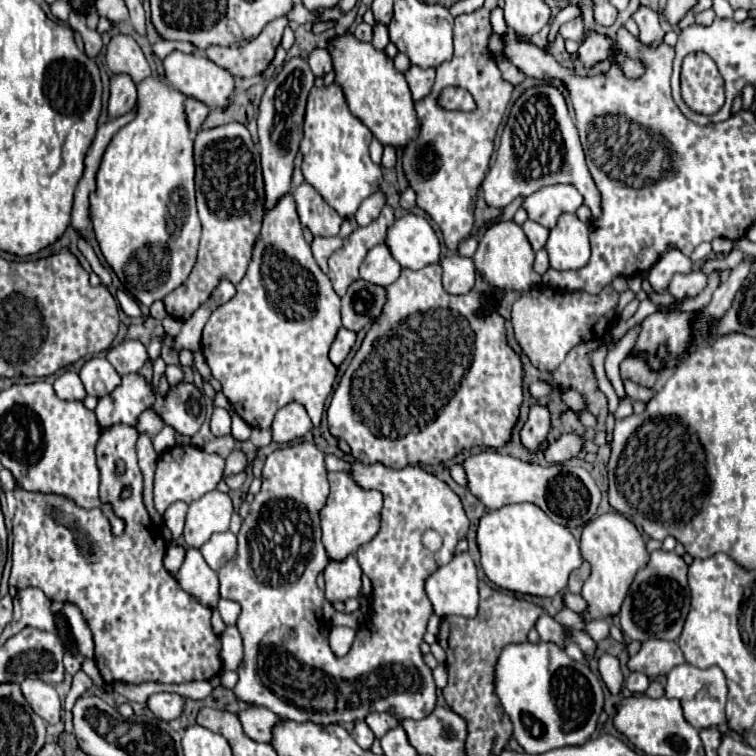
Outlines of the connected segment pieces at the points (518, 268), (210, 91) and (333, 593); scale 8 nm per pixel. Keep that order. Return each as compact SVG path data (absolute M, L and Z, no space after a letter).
M506 221L506 223L498 223L492 225L486 235L482 237L476 255L474 255L474 265L478 269L478 273L482 275L482 279L496 289L512 289L512 291L528 291L536 285L540 285L542 277L534 271L534 251L522 231L520 225L516 225L514 221Z
M174 51L172 55L168 55L164 59L164 71L166 71L168 83L174 89L182 91L186 97L192 97L196 101L202 101L210 109L226 109L230 105L232 91L234 91L234 77L226 69L220 69L210 59L196 57L196 55L184 55L180 51Z
M350 555L342 563L330 561L328 567L324 569L324 577L326 577L326 599L330 603L360 599L362 569L354 555Z

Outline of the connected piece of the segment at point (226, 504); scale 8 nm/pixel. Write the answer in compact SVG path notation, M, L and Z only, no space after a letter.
M218 489L192 501L182 535L184 543L188 547L200 547L210 539L212 533L228 531L232 513L234 507L230 497L226 493L220 493Z

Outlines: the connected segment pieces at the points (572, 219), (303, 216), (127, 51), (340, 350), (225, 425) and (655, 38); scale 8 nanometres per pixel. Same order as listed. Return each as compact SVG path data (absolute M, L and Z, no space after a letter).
M562 213L556 227L550 231L546 243L550 267L558 271L582 269L590 261L588 235L588 223L582 223L574 213Z
M302 183L302 185L294 187L292 197L296 201L300 223L304 227L308 227L314 237L338 235L342 217L320 197L320 193L312 185Z
M114 35L108 43L106 63L112 73L126 73L134 83L152 75L150 63L146 61L142 49L130 35Z
M344 327L338 331L338 335L336 335L336 339L334 339L332 347L330 347L330 353L328 353L330 361L332 361L336 367L348 357L354 341L356 341L356 333L352 333L352 331L344 329Z
M214 407L212 419L210 419L210 431L216 437L222 437L222 435L228 435L230 433L230 415L228 415L226 409Z
M640 5L638 11L632 15L632 19L638 23L640 27L640 35L638 39L646 45L658 45L662 43L662 37L664 37L664 31L660 27L660 17L654 9L650 7L644 7Z

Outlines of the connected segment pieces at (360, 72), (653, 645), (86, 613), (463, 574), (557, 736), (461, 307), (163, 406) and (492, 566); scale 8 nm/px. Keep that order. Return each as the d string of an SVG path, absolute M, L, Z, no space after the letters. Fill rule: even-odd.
M352 33L332 37L328 41L328 51L332 57L334 81L342 87L350 111L374 133L374 137L382 145L394 147L404 147L410 139L416 139L418 117L414 101L404 75L394 69L392 59L384 51L374 49L372 43L356 39Z
M648 639L642 643L642 649L630 657L628 667L630 671L640 671L650 679L666 675L672 667L682 665L686 659L682 649L676 641L662 641L662 639Z
M112 425L112 429L104 429L100 433L100 441L98 441L98 455L96 455L96 463L100 465L100 501L110 501L114 505L114 515L120 517L124 521L124 533L122 535L114 535L110 521L102 515L102 511L98 507L94 509L84 509L78 507L74 501L68 501L68 497L56 497L56 493L28 493L26 489L16 489L16 515L12 519L12 535L14 535L14 545L12 545L12 573L10 573L10 585L16 589L26 589L26 587L40 587L50 601L62 601L62 603L74 603L80 611L82 617L86 619L92 637L94 637L94 651L96 651L96 665L102 673L102 677L112 683L112 681L124 681L124 683L146 683L146 681L156 681L156 683L186 683L186 681L198 681L198 679L212 679L220 673L222 669L222 659L220 659L220 635L214 633L212 629L212 609L202 605L196 597L192 597L190 593L186 593L178 581L174 579L174 575L170 575L164 569L164 553L166 553L166 541L158 529L158 537L156 537L156 525L150 521L148 511L142 503L142 473L136 461L136 451L134 451L134 443L138 439L138 431L136 427L130 425ZM116 459L122 459L126 463L126 473L124 475L116 475ZM130 489L132 495L128 499L122 499L122 491Z
M456 553L454 559L438 567L426 581L428 599L438 617L478 613L478 575L470 553Z
M544 641L508 645L502 651L496 665L496 695L500 697L500 703L514 725L514 739L530 755L540 755L550 749L568 745L584 745L596 731L598 717L604 707L604 693L600 679L590 671L590 667L574 663L566 655L566 651L560 649L556 643L544 643Z
M440 265L420 271L402 269L402 275L386 287L388 303L366 333L360 349L348 365L328 407L328 429L350 445L356 461L382 463L392 469L408 465L440 465L472 447L504 447L520 417L524 365L506 341L504 317L496 311L480 317L480 293L450 295L442 289Z
M180 381L164 397L154 395L150 405L166 425L188 437L196 435L206 419L206 401L194 383Z
M516 503L488 511L478 523L478 547L486 577L502 589L526 595L556 595L566 587L568 575L582 565L574 535L532 503Z

